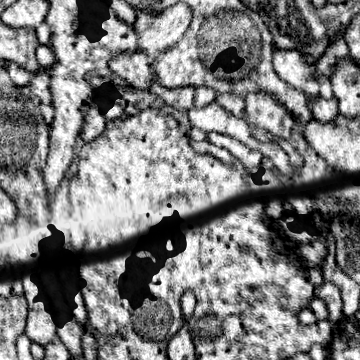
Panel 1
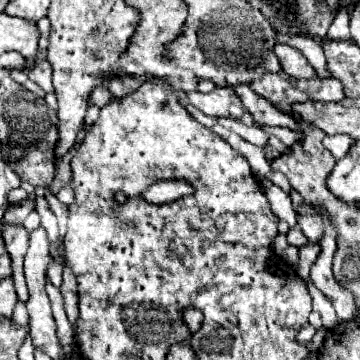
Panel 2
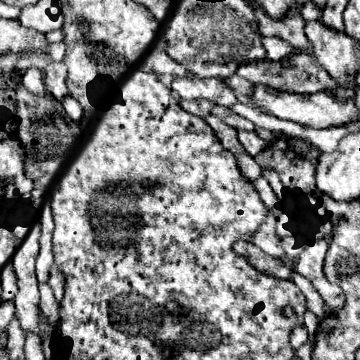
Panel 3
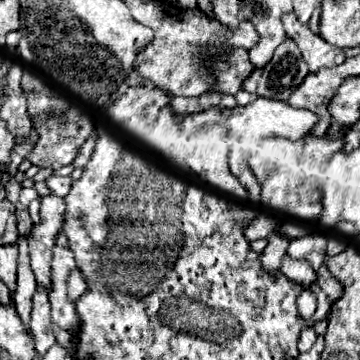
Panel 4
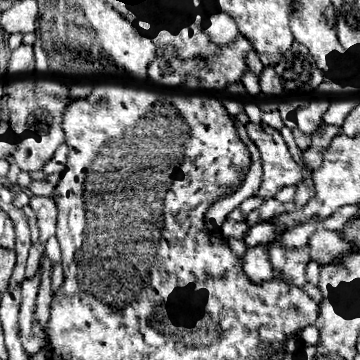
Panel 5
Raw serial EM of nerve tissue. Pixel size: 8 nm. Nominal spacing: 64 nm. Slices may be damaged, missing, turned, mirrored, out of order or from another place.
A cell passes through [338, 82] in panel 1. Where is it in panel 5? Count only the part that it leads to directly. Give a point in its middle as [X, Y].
[309, 27]

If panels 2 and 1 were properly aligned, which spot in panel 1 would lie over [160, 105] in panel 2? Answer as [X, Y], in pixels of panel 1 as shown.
[162, 123]

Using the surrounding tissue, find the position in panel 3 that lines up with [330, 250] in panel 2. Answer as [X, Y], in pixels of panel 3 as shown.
[322, 245]

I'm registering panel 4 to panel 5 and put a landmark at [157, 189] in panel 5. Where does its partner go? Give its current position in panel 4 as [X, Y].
[178, 195]

